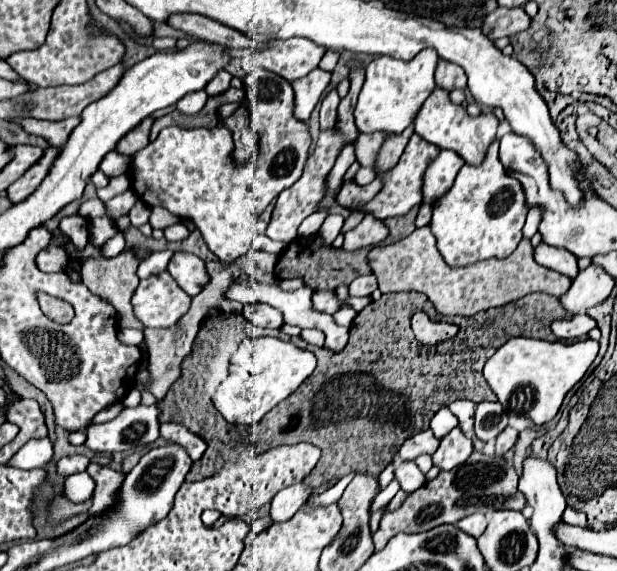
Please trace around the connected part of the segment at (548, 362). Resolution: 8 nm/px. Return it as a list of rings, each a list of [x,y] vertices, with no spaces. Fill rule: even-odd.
[[[511,338],[487,360],[483,376],[507,414],[509,412],[525,414],[535,424],[545,424],[555,418],[555,414],[563,404],[565,394],[583,378],[583,374],[595,360],[597,352],[599,342],[591,338],[571,344],[533,340],[533,338]],[[527,386],[529,386],[529,408],[527,408]]]

